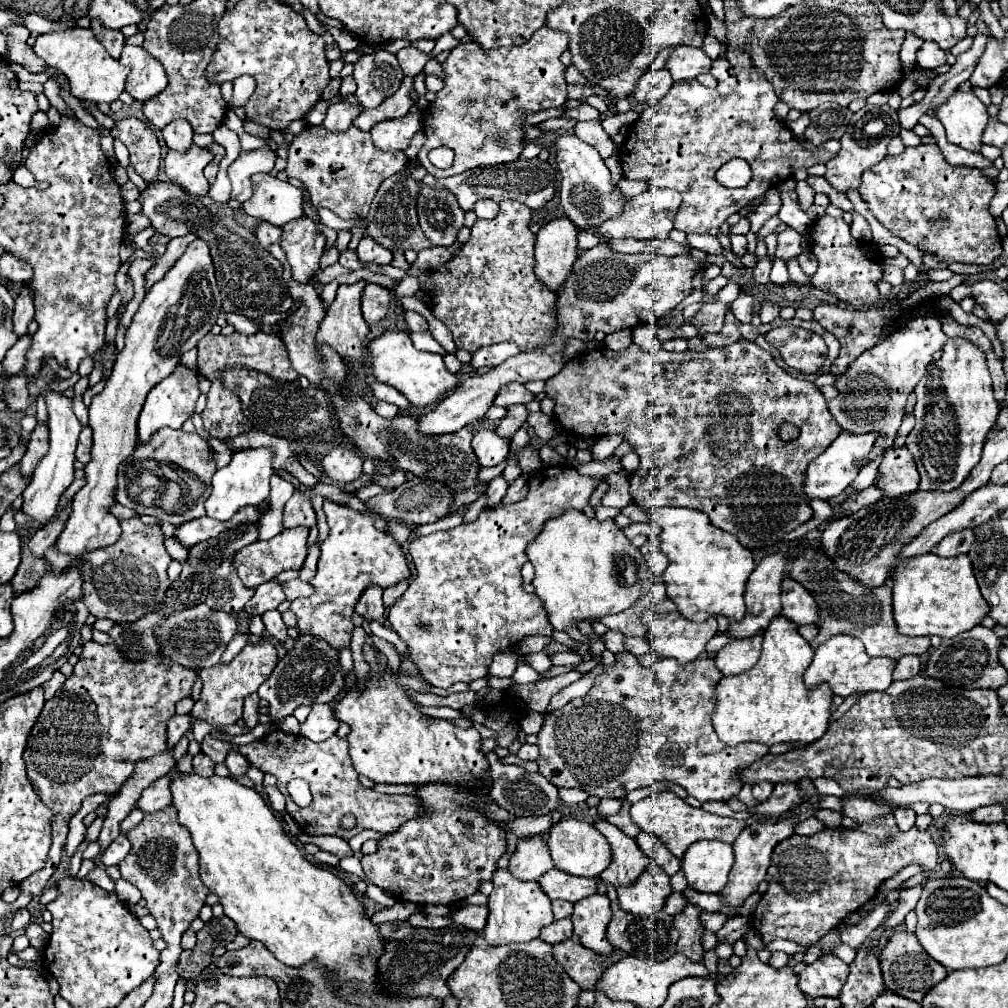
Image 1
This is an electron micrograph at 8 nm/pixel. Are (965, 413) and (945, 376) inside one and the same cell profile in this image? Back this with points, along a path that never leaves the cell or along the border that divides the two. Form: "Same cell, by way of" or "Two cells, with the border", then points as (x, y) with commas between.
Same cell, by way of (953, 396)

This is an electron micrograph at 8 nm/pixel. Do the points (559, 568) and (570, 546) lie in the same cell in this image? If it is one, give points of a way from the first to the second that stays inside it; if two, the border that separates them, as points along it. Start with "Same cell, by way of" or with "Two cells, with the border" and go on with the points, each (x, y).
Same cell, by way of (568, 565)

